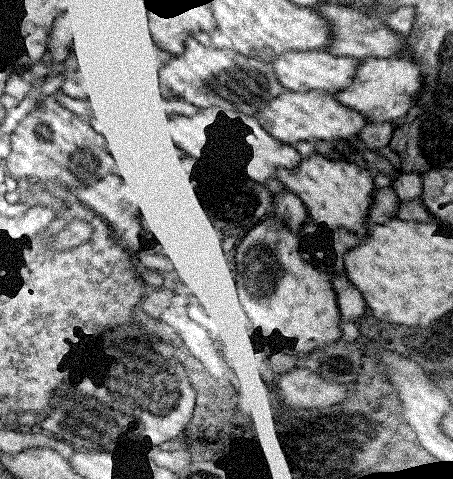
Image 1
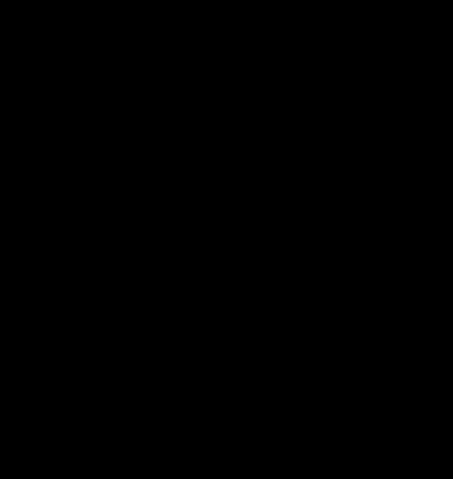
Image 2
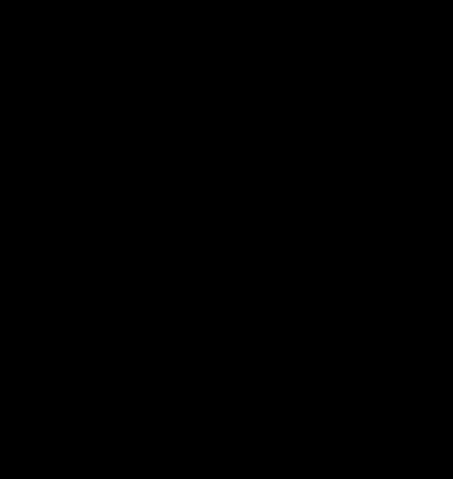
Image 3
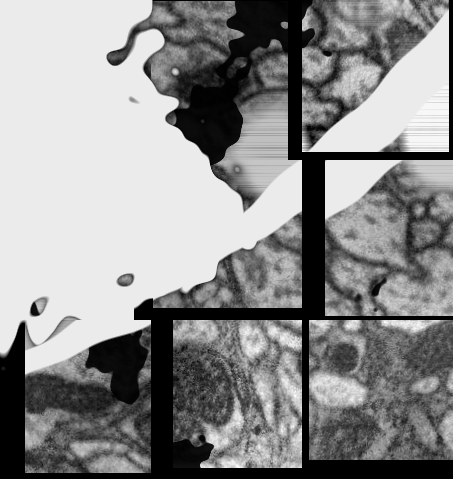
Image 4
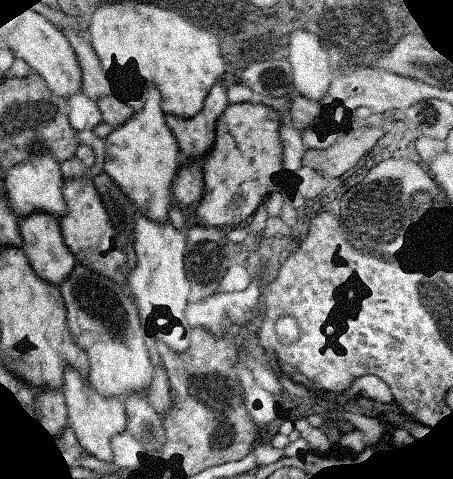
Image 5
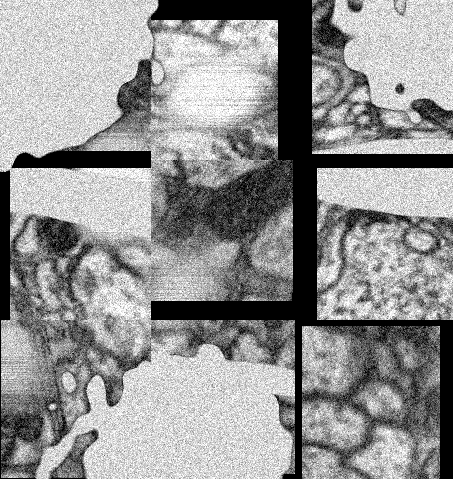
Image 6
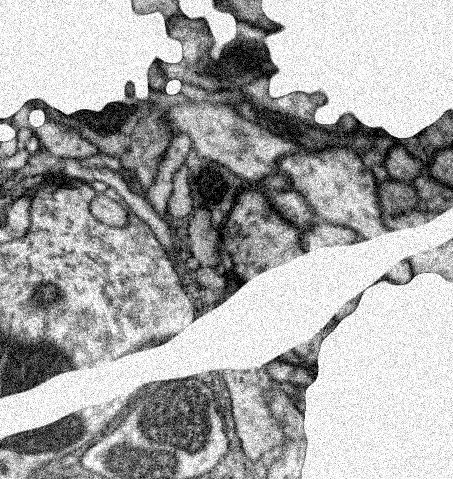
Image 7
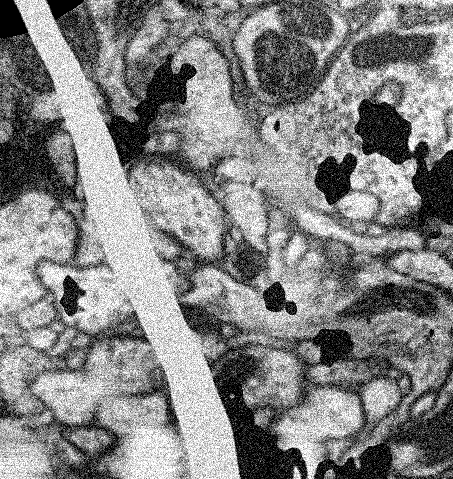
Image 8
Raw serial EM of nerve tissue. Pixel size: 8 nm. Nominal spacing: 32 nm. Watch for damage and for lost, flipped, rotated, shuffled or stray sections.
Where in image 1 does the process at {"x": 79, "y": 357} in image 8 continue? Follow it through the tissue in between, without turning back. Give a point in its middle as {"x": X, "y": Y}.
{"x": 375, "y": 136}

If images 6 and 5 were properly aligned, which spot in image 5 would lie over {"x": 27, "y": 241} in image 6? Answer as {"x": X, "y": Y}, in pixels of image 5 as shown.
{"x": 232, "y": 280}

